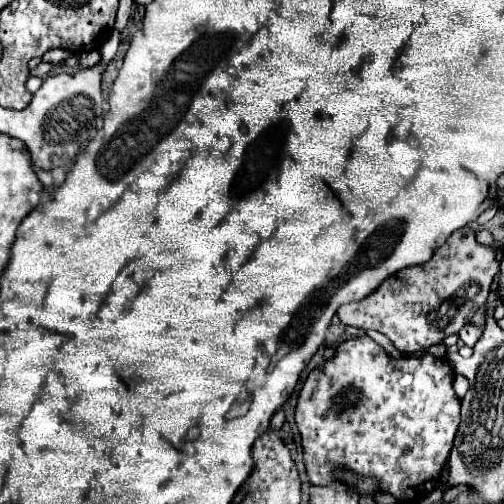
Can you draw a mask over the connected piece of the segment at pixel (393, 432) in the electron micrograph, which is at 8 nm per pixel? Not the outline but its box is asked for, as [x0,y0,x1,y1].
[295,335,461,501]

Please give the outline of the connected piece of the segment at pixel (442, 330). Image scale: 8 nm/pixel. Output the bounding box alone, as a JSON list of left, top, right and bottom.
[337,227,499,355]

